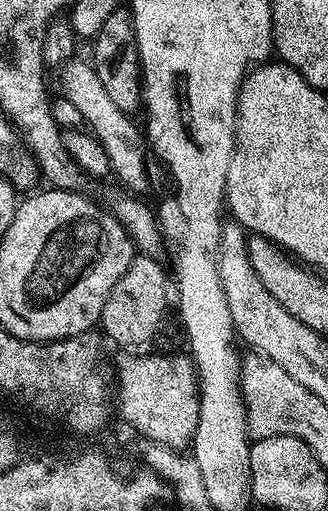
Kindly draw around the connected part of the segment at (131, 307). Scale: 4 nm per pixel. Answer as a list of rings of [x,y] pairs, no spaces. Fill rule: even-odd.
[[[139,254],[131,261],[129,268],[125,268],[125,276],[113,284],[101,319],[102,333],[108,339],[111,337],[123,346],[143,346],[158,332],[163,313],[167,310],[167,290],[169,294],[169,274],[165,266],[163,271],[161,263],[159,258]]]

